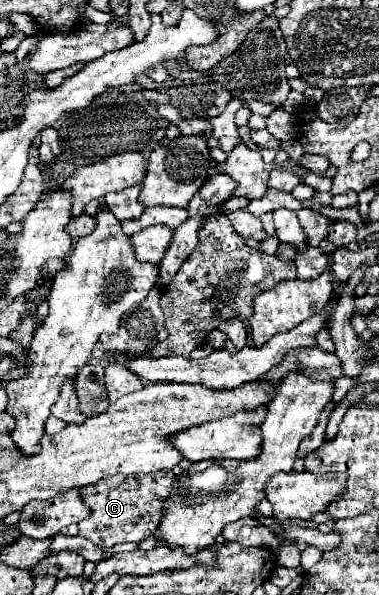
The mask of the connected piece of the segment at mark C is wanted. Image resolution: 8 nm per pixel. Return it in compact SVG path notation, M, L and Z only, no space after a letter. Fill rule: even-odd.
M169 469L151 473L123 475L121 473L101 479L95 485L79 489L81 499L91 509L91 517L81 521L79 535L101 547L113 547L117 543L141 543L153 531L163 515L163 505L169 501L177 483L175 473Z

